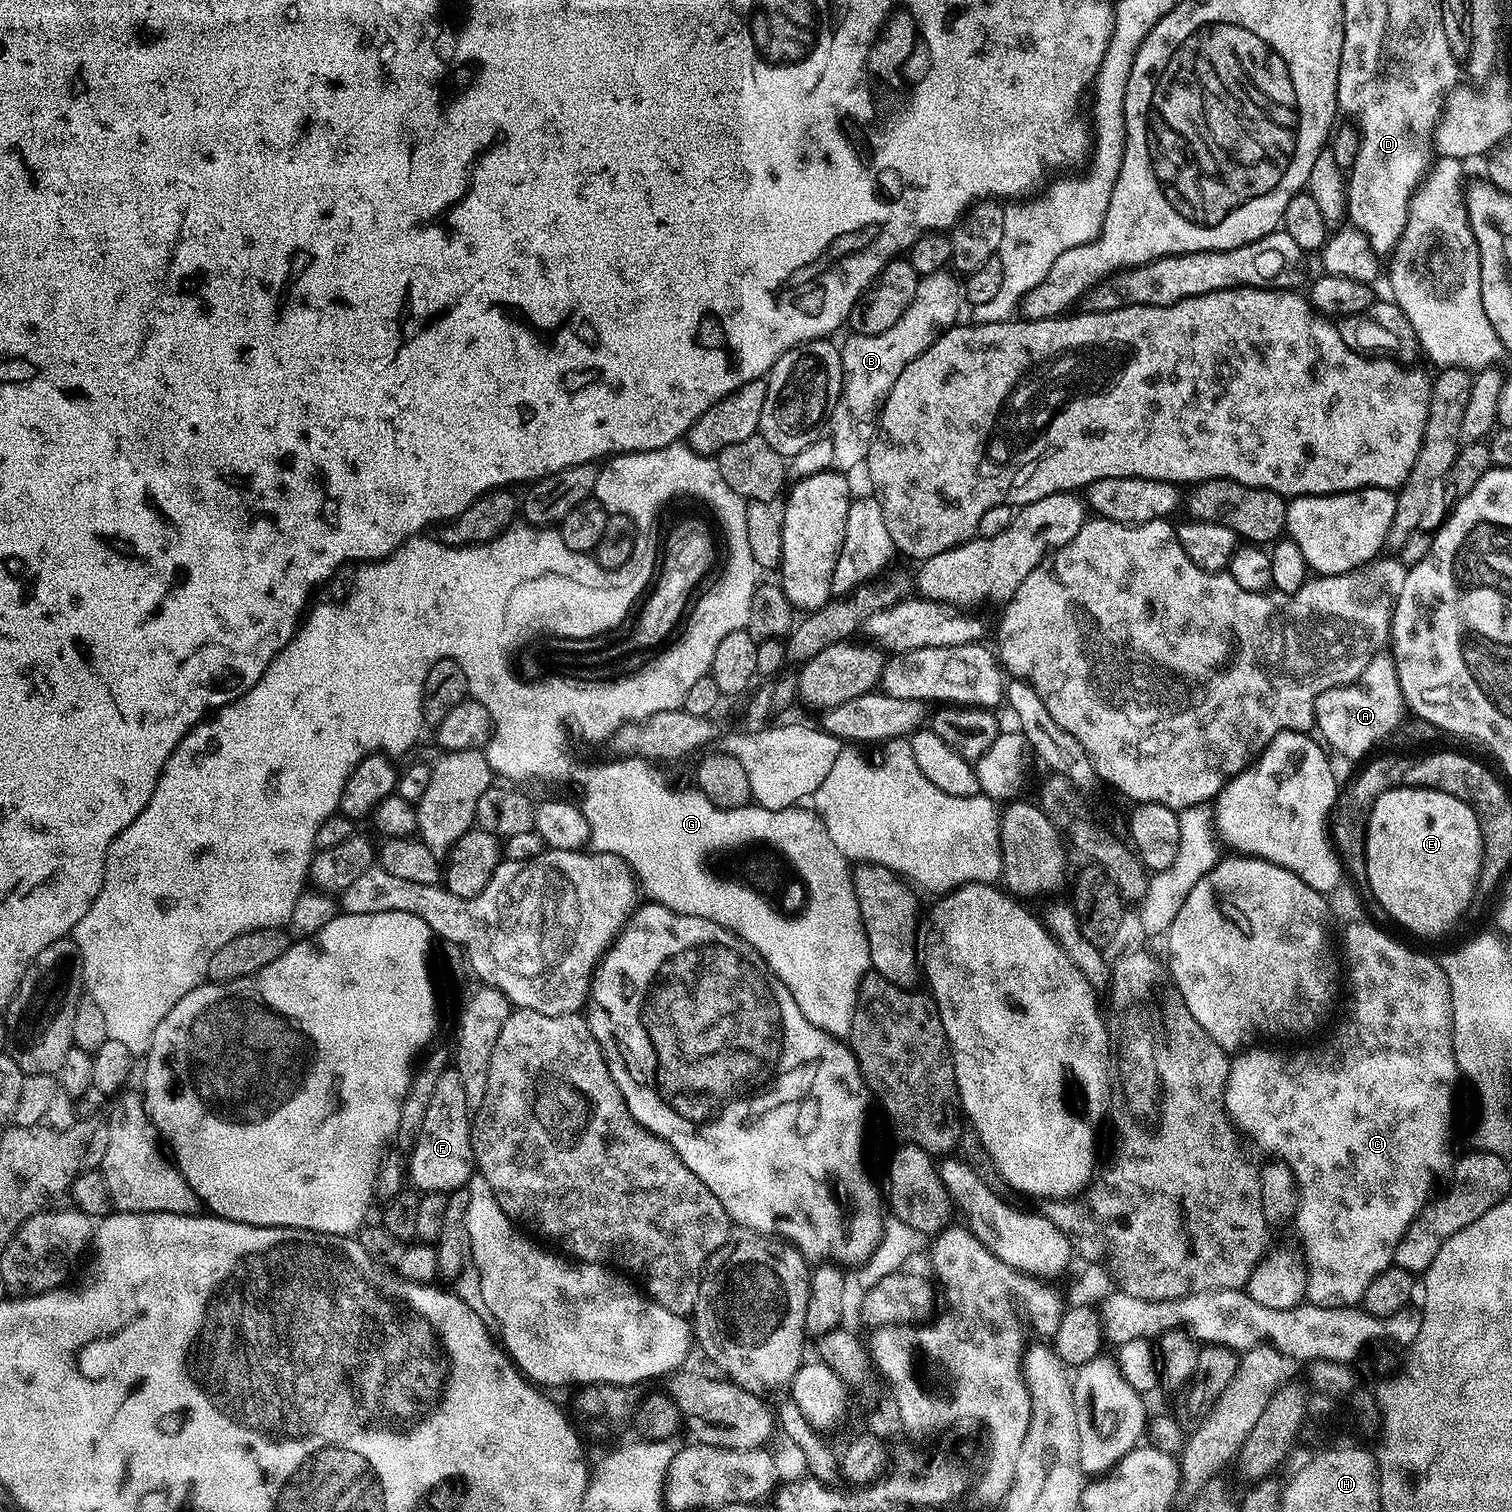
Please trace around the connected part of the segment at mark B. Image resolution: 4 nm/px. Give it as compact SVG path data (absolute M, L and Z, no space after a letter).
M948 270L921 276L914 302L906 306L906 314L902 314L902 318L898 318L890 330L882 330L882 334L873 336L849 335L849 340L840 348L844 385L838 402L826 421L826 431L813 444L791 457L791 471L793 468L796 474L807 474L849 470L848 468L856 468L859 464L861 467L867 461L877 429L873 421L879 417L884 400L890 394L898 374L902 374L908 363L926 351L947 328L957 323L956 315L960 312L960 304L962 305L962 284L955 278L957 279Z

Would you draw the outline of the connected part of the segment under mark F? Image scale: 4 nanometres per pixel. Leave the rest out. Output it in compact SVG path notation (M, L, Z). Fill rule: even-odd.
M455 1066L445 1067L438 1078L438 1087L430 1098L430 1107L426 1109L426 1119L416 1139L416 1145L410 1149L406 1160L406 1176L411 1187L421 1193L452 1193L467 1185L474 1175L476 1155L472 1153L472 1125L470 1109L466 1102L466 1090L462 1078Z

